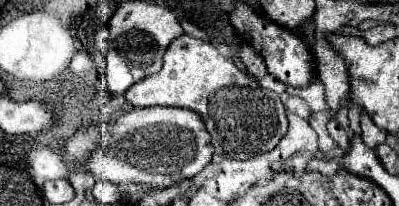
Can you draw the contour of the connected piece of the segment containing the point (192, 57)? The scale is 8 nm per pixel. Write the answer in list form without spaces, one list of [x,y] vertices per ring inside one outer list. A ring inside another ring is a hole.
[[[187,34],[171,42],[161,72],[133,84],[125,92],[125,100],[133,106],[179,106],[197,112],[211,134],[215,152],[235,160],[249,160],[273,150],[289,126],[285,106],[275,92],[261,88],[253,76],[223,58],[211,42]]]

